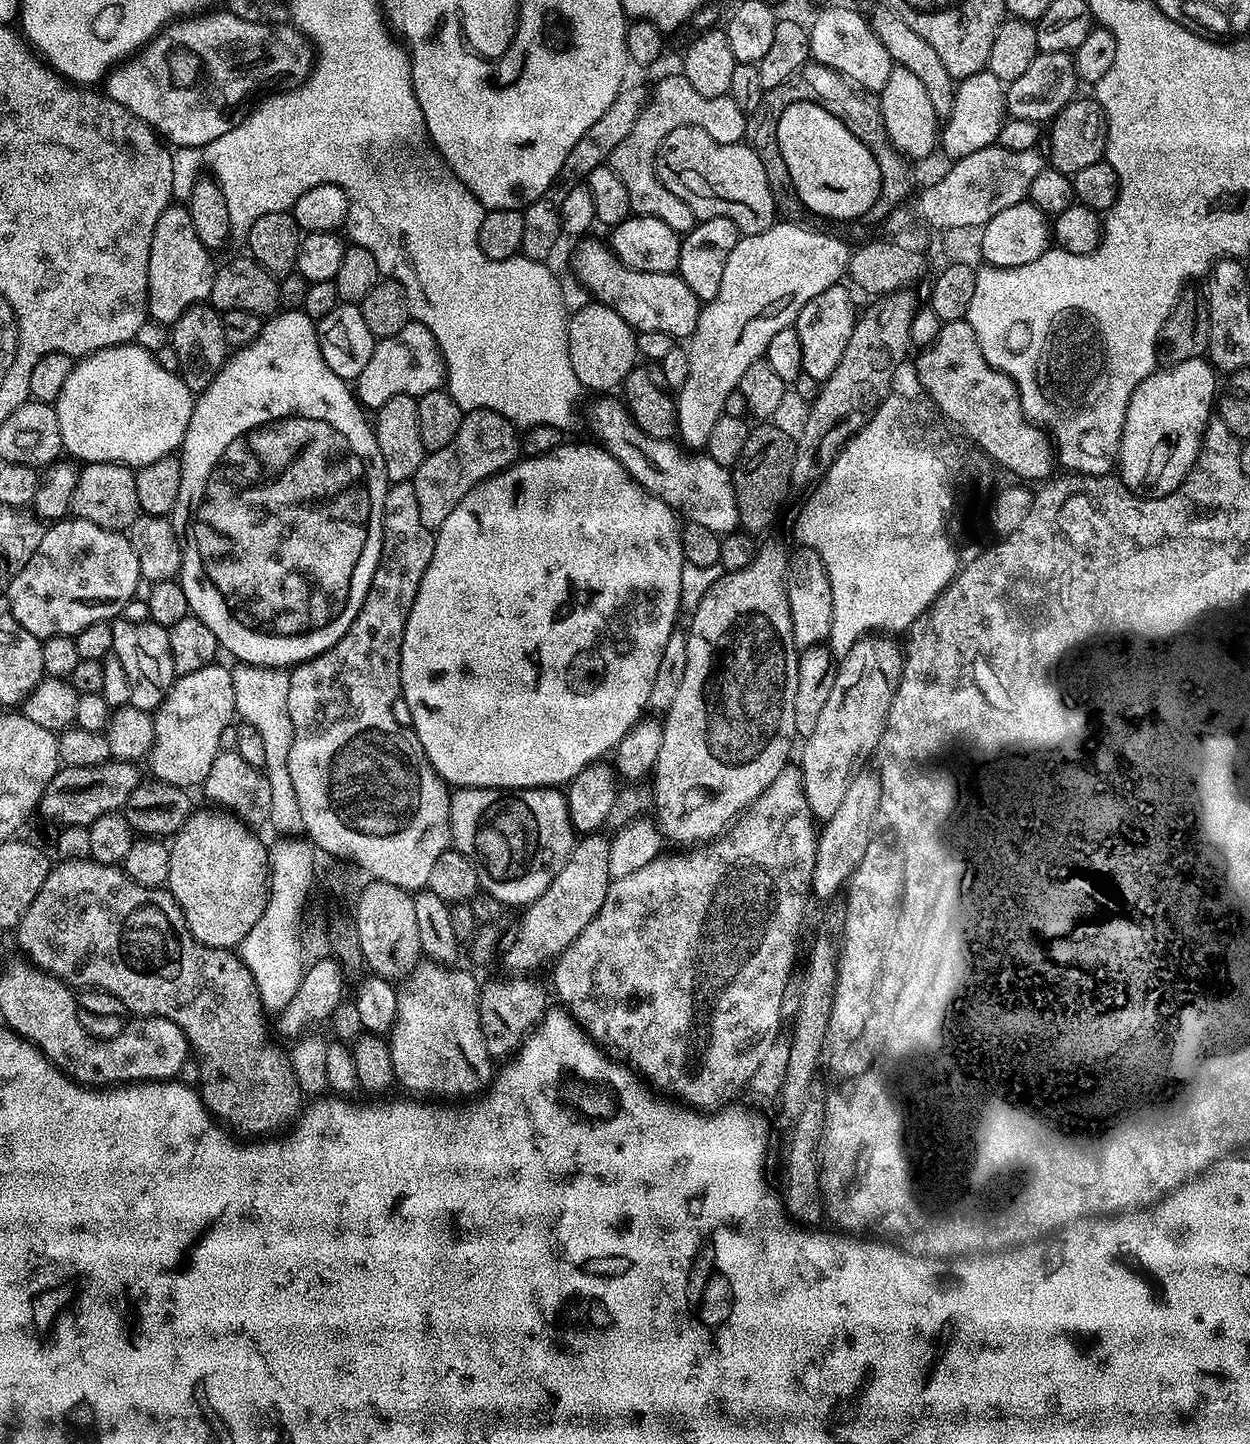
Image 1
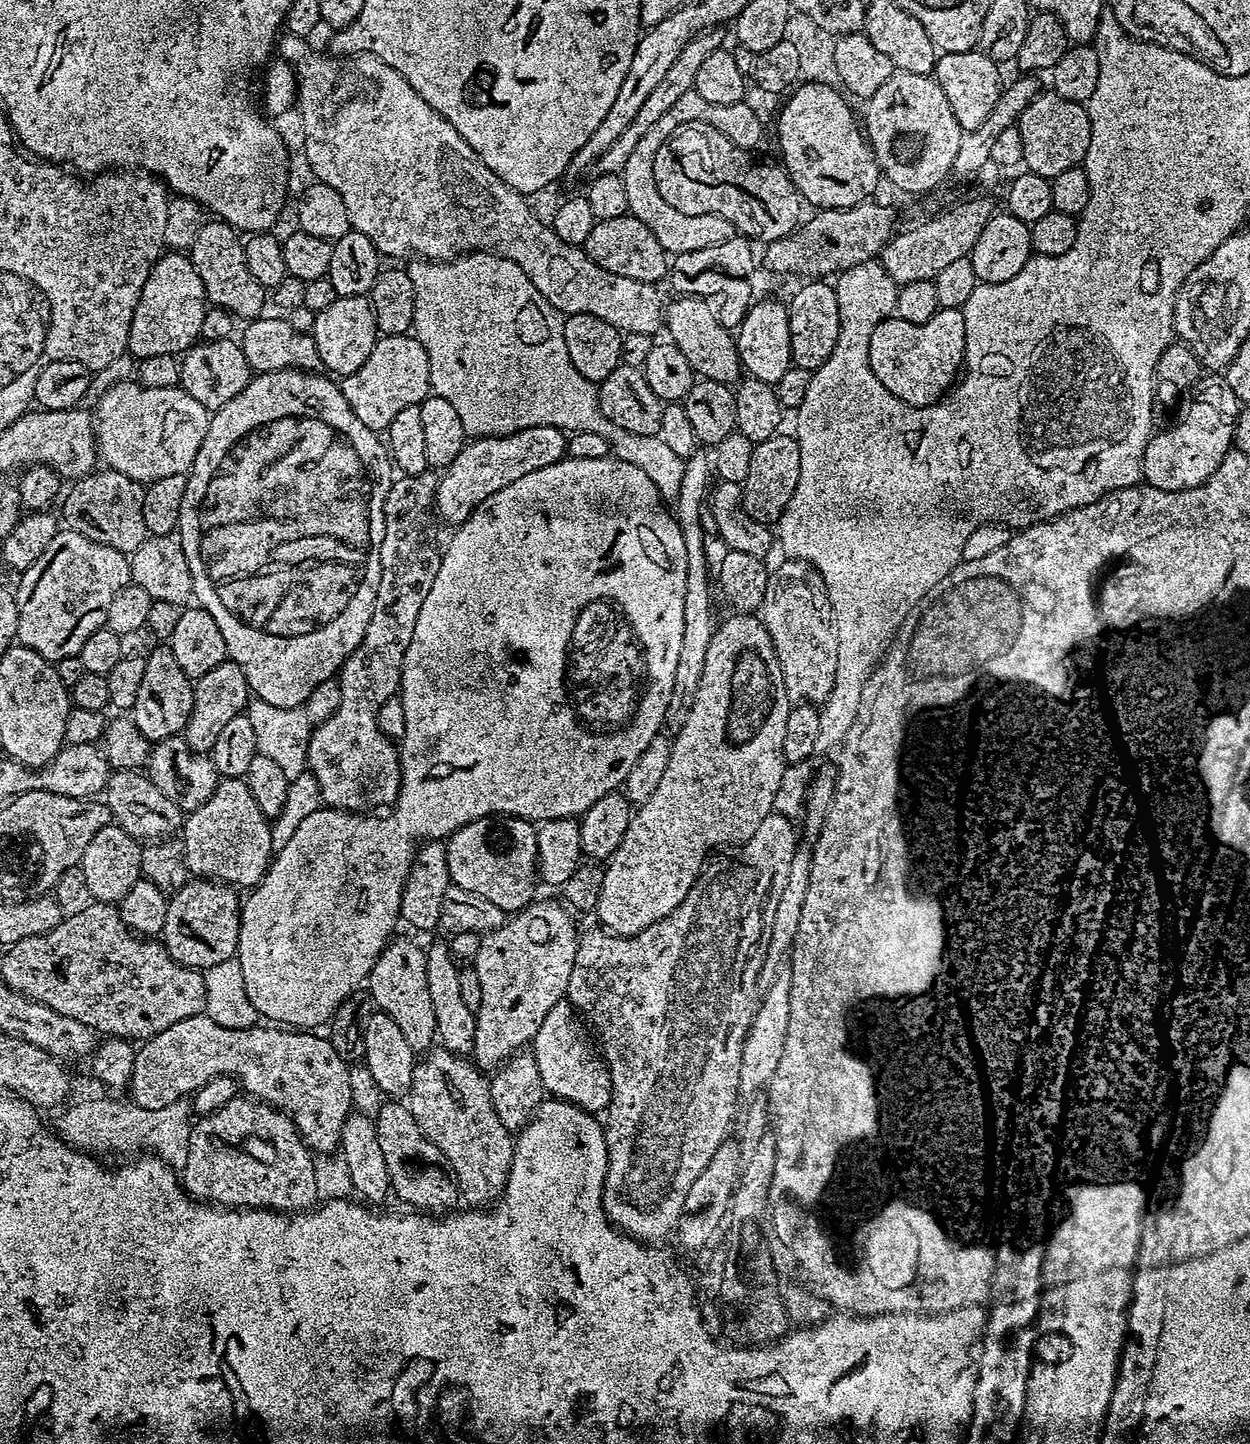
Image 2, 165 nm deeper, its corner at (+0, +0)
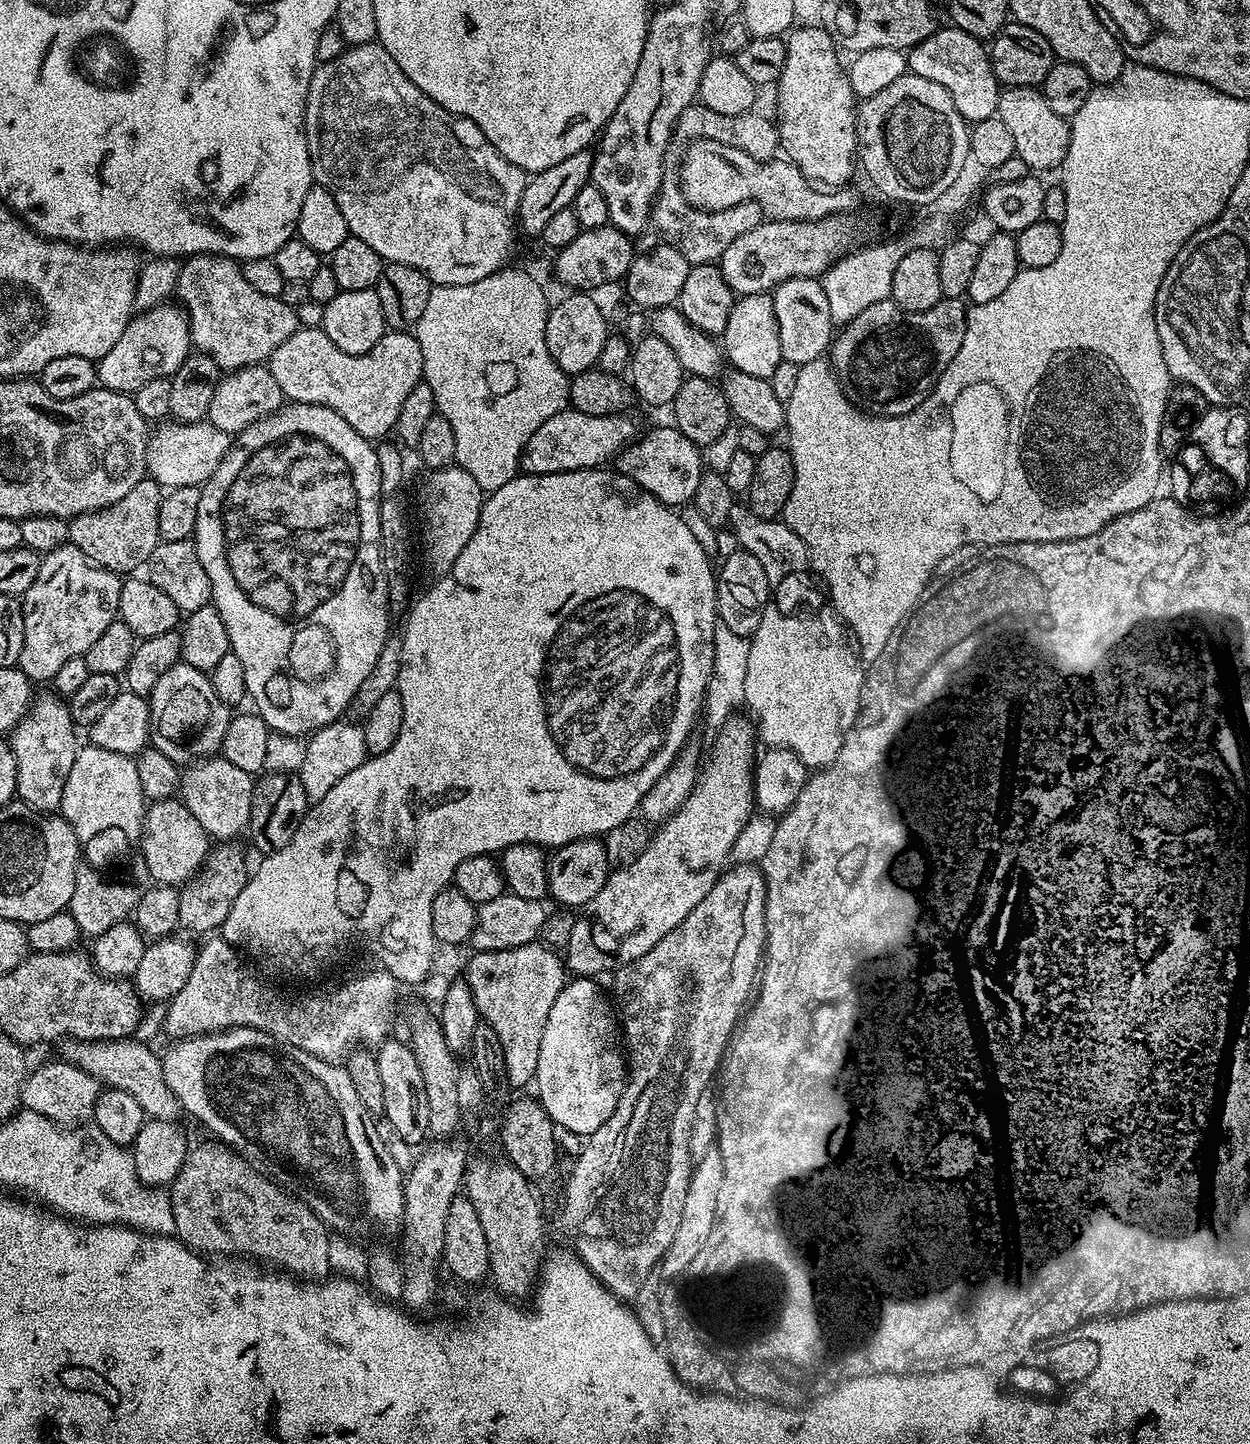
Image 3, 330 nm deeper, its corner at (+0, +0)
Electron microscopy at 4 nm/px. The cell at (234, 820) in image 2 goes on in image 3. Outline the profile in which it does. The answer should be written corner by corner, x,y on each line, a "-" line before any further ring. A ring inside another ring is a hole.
236,842
217,843
204,860
204,867
188,881
186,886
180,888
178,918
183,931
212,934
223,925
224,919
234,906
234,898
242,894
250,875
250,864
248,868
247,862
244,861
244,852
238,845

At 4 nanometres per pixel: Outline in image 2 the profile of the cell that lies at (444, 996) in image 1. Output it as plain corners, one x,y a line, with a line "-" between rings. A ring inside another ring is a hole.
436,1046
417,1059
406,1093
406,1103
422,1134
426,1134
426,1138
430,1138
430,1142
434,1142
438,1150
442,1150
446,1162
452,1168
452,1175
456,1178
459,1195
463,1199
465,1196
472,1206
488,1206
499,1200
512,1165
514,1136
509,1128
502,1126
502,1118
498,1118
498,1110
494,1110
494,1102
490,1098
489,1077
467,1055

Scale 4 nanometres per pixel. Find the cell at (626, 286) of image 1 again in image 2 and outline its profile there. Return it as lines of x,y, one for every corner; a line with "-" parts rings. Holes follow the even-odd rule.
677,295
675,299
666,308
667,339
676,344
682,354
686,354
686,362
690,362
697,377
719,384
735,385
741,379
742,369
733,333
724,328
718,318
714,318
714,310
710,310
706,301
696,296
681,295

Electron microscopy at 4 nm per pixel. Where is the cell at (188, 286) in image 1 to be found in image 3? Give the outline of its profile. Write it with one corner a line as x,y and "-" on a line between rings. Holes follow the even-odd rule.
165,302
137,311
126,330
122,330
122,338
114,342
114,350
110,350
99,360
99,383
115,392
135,394
140,387
154,378
171,378
190,355
191,348
192,335
183,307

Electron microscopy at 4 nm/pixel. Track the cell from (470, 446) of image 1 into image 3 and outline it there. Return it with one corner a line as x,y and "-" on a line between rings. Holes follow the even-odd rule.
569,406
563,412
546,418
546,422
534,430
520,456
520,468
534,476
599,468
607,465
620,449
627,448
637,436
636,424
628,414
591,416

